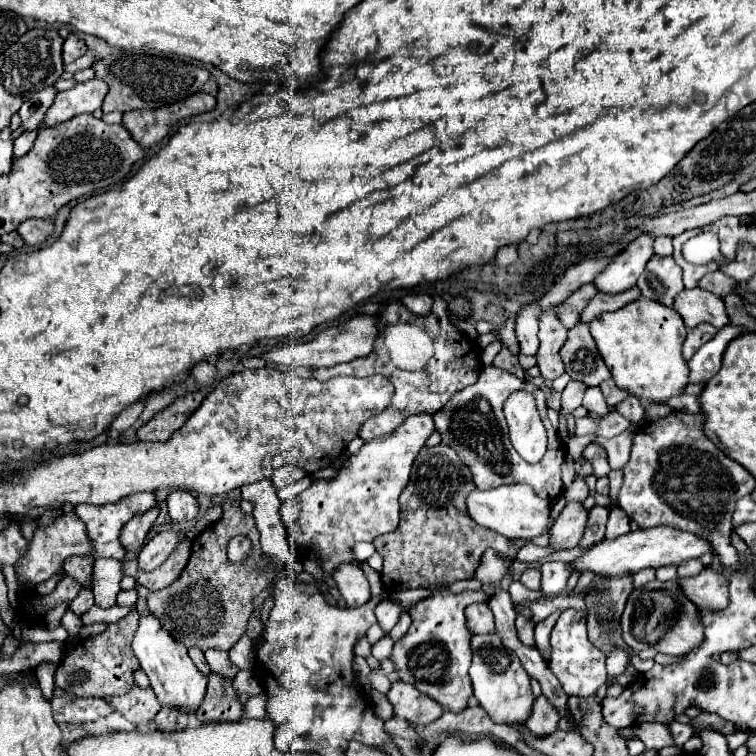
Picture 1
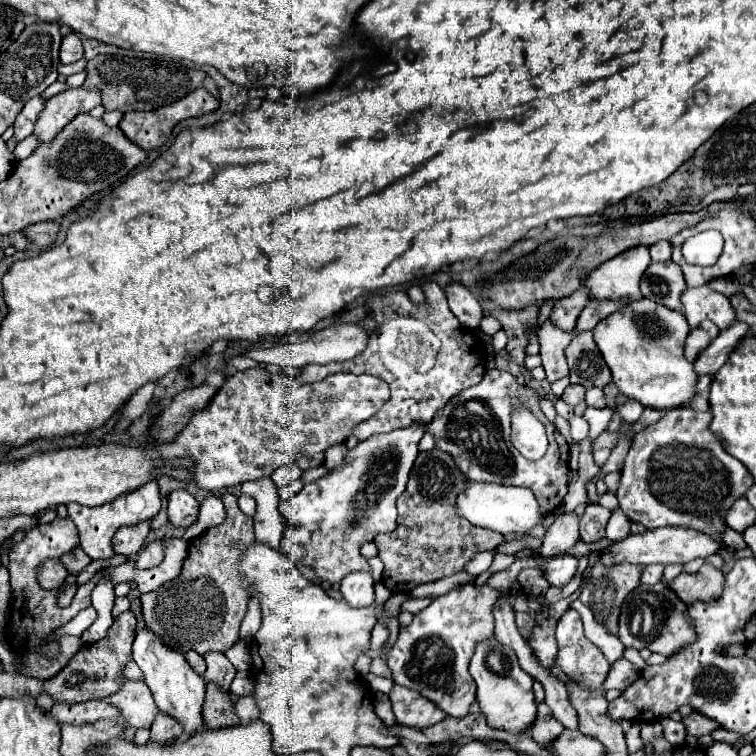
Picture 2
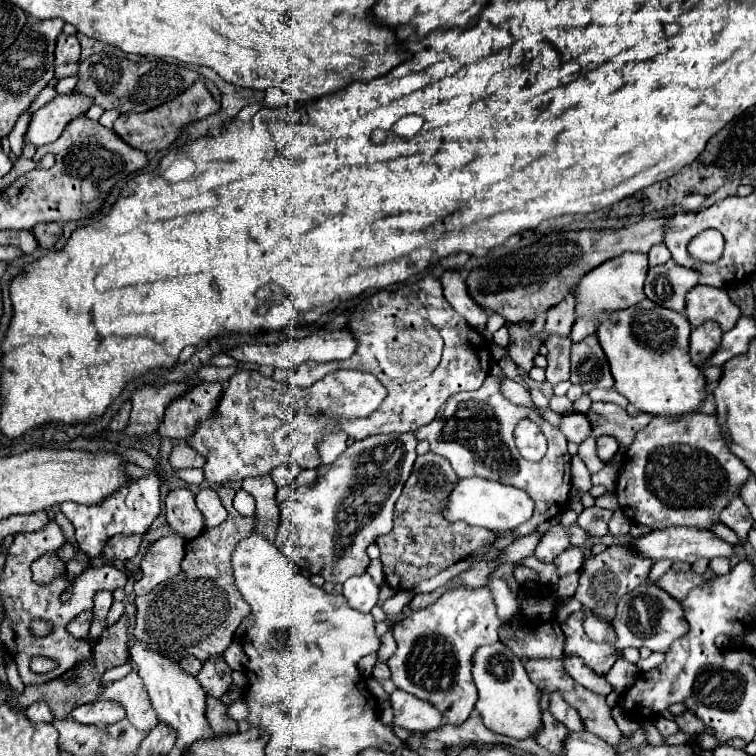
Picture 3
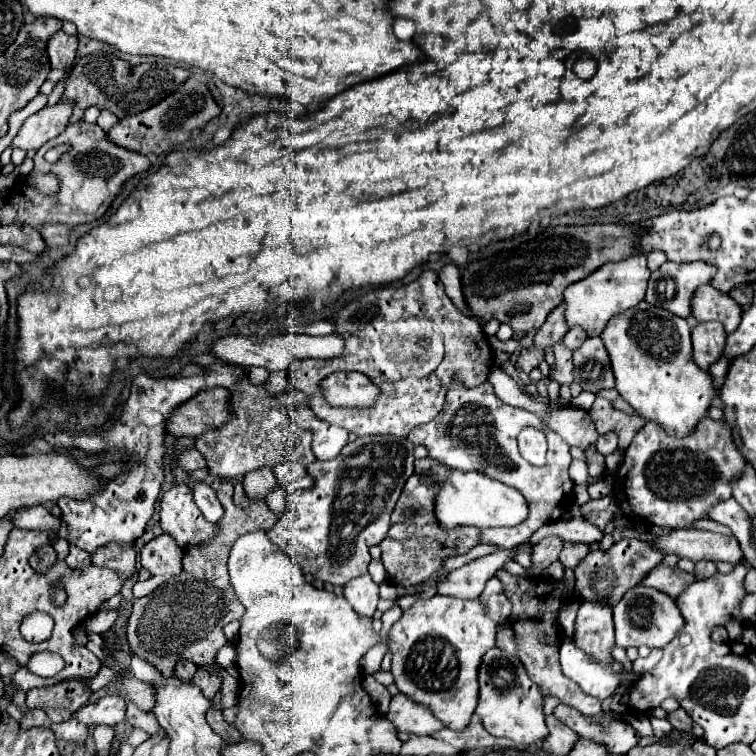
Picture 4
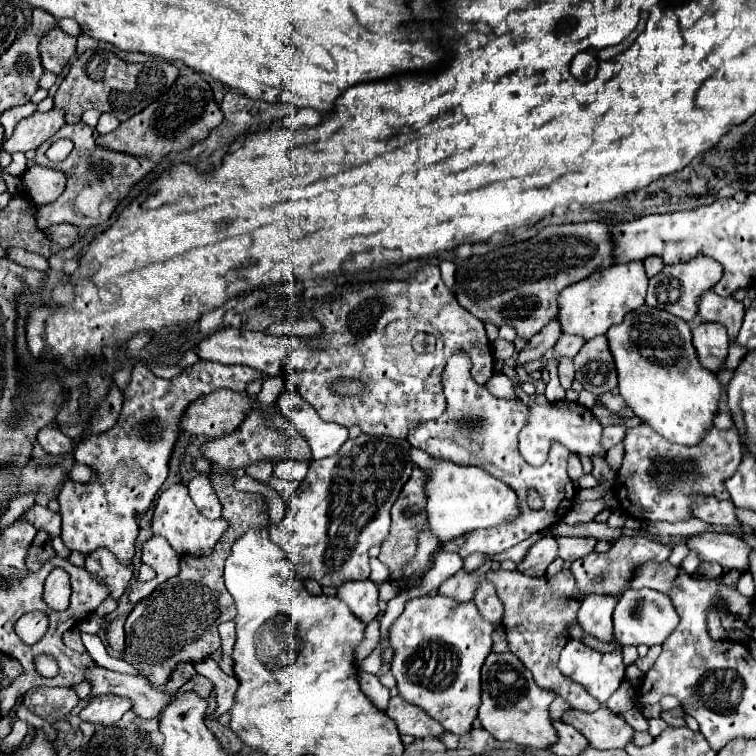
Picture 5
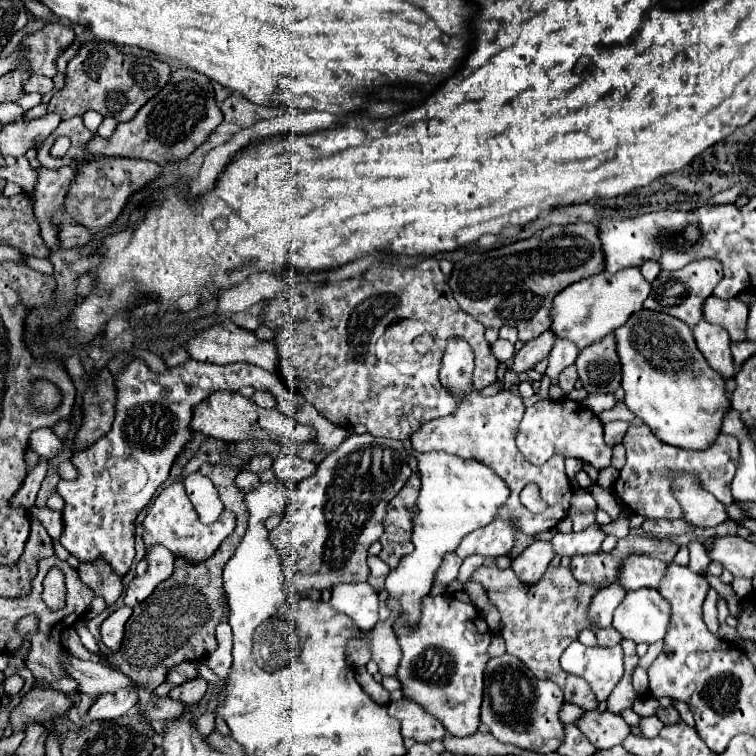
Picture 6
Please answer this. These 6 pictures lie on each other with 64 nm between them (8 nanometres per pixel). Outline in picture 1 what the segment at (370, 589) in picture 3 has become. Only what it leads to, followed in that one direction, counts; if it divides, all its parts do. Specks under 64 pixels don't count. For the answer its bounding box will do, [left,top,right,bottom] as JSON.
[330,562,370,608]

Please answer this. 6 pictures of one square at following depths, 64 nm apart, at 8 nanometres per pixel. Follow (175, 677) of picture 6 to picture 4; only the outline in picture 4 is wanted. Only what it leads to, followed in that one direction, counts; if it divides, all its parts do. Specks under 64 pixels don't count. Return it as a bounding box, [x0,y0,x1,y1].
[174,660,198,680]

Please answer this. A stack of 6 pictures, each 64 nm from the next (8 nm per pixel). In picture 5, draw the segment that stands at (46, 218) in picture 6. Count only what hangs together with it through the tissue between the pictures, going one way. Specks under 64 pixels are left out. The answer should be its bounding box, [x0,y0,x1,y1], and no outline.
[22,166,66,204]

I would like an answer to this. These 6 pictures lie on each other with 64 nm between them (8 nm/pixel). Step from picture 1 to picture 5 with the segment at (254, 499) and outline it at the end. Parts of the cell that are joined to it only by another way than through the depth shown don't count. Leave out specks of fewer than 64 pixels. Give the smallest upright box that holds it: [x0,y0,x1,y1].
[246,462,272,484]

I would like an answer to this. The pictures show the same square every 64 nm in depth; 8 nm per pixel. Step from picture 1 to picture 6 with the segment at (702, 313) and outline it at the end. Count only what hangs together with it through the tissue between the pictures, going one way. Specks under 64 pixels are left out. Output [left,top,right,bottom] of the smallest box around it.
[704,296,748,342]

